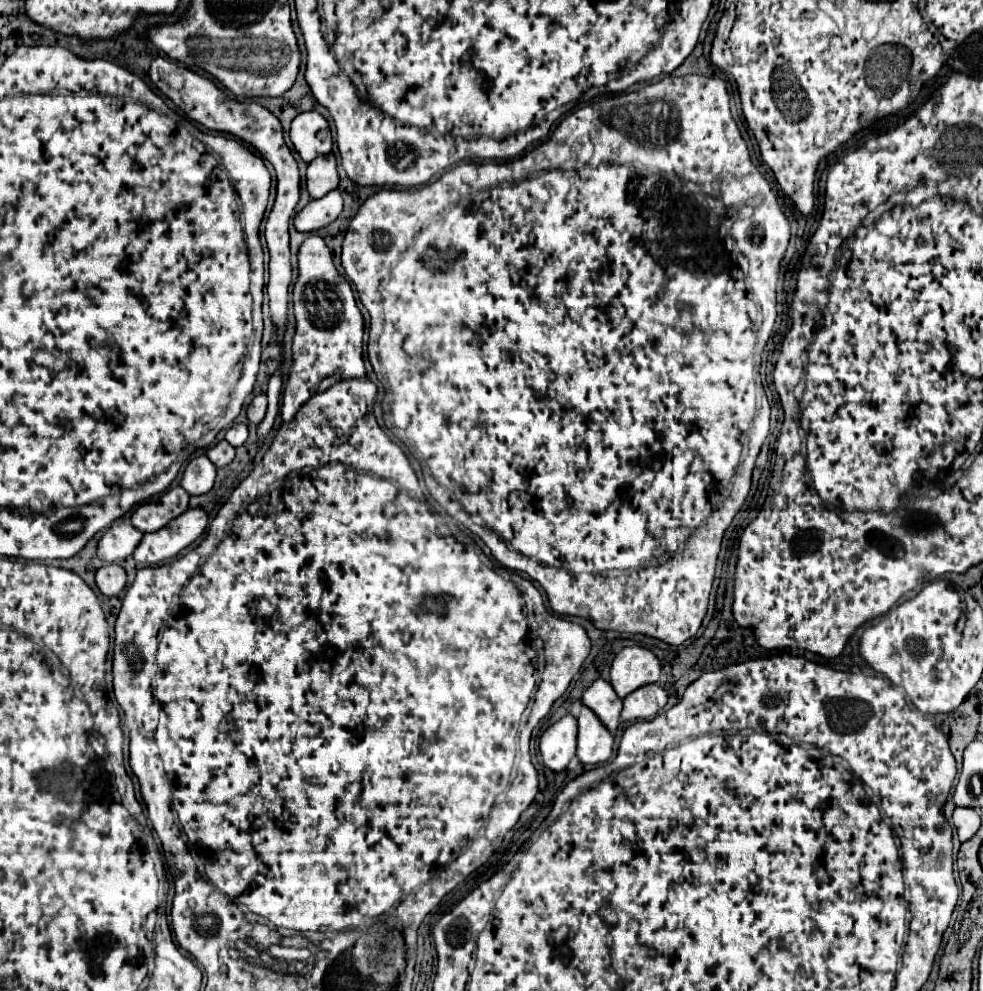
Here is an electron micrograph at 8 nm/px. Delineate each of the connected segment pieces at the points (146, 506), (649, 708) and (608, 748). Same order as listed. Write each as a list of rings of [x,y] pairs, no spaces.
[[[182,487],[168,489],[164,497],[142,503],[130,517],[132,525],[142,533],[158,531],[168,525],[174,517],[182,515],[188,509],[188,493]]]
[[[644,685],[636,691],[632,691],[628,697],[624,697],[624,709],[622,719],[626,721],[638,721],[638,719],[654,719],[666,705],[668,695],[658,685]]]
[[[582,705],[578,715],[578,759],[586,765],[602,765],[612,757],[614,737],[598,721],[596,713]]]

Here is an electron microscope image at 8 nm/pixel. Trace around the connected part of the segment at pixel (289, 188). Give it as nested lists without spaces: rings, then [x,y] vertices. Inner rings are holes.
[[[154,59],[150,65],[150,81],[168,97],[174,101],[176,107],[180,107],[190,119],[202,123],[206,129],[212,131],[220,131],[220,133],[230,133],[246,143],[250,143],[252,147],[256,147],[264,159],[268,159],[274,169],[276,169],[276,177],[278,177],[278,193],[276,193],[276,203],[270,211],[270,217],[266,221],[266,243],[268,243],[268,251],[270,251],[270,281],[268,281],[268,299],[270,299],[270,317],[272,323],[276,327],[276,335],[280,337],[280,347],[282,347],[282,337],[286,333],[286,325],[288,325],[288,287],[292,281],[292,263],[290,263],[290,235],[288,235],[288,225],[290,225],[290,217],[294,213],[294,207],[300,199],[300,173],[298,173],[298,165],[296,159],[292,157],[288,145],[284,143],[282,137],[282,125],[280,121],[262,105],[258,103],[236,103],[236,101],[228,101],[226,95],[206,77],[192,73],[188,69],[180,69],[174,61],[168,59]],[[170,75],[180,75],[182,77],[182,87],[180,89],[172,89],[170,85]]]

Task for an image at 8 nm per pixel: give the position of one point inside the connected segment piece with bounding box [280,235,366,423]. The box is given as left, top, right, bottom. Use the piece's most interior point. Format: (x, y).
(327, 347)

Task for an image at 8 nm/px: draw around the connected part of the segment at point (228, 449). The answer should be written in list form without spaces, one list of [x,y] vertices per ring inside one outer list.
[[[220,441],[206,455],[216,467],[224,467],[224,465],[228,465],[234,459],[234,447],[228,441]]]

